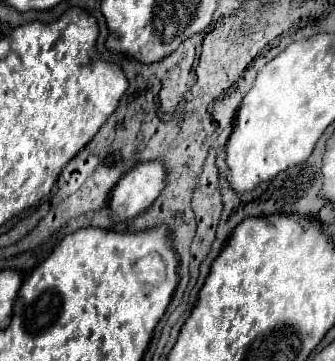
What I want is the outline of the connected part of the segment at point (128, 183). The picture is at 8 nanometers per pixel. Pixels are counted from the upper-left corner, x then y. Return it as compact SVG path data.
M160 161L138 163L112 189L108 199L110 219L124 221L144 213L164 189L166 171Z

